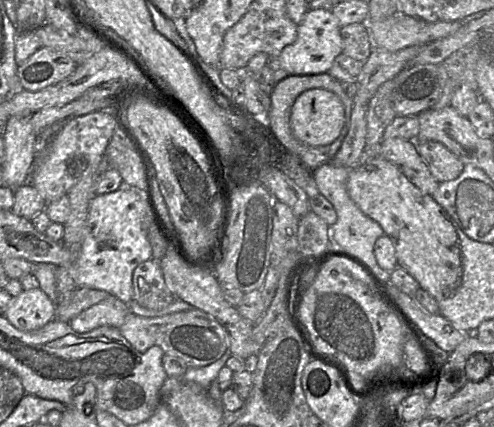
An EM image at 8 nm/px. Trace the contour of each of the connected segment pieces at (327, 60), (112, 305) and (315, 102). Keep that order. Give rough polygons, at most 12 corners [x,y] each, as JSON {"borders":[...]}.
{"borders":[[[309,9],[270,61],[288,75],[327,73],[342,54],[332,11]],[[109,296],[76,315],[79,333],[100,326],[119,328],[130,312]],[[324,89],[295,100],[295,138],[326,146],[341,134],[345,109]]]}

